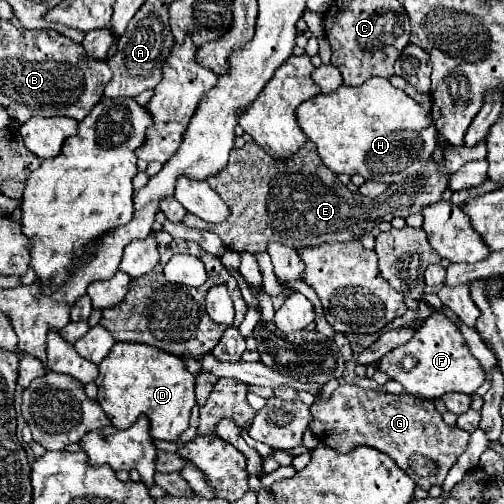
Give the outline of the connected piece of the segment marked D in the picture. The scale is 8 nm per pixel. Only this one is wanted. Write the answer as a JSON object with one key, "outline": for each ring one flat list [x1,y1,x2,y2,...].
{"outline":[[116,342,110,350,110,354,100,364,100,376,96,378,98,386,98,404,106,412,106,416,112,420,116,428,130,428,140,414,146,414,150,418,150,434,156,440,178,440,178,436,188,428,190,422,190,410,196,404,194,400,194,376,186,370,186,364,180,356,174,356,170,352,152,348,148,344,138,342]]}

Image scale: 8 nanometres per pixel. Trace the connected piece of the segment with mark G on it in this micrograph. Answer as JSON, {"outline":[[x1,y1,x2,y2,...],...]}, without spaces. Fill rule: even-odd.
{"outline":[[342,384,338,386,328,400,318,398,312,406,312,422,310,430,314,436,326,444,332,446,336,452,350,452,358,446,372,446,380,452,388,454,414,482,416,486,430,490,432,486,440,486,452,468,452,464,458,460,458,456,466,450,470,434,460,430,458,426,448,426,442,420,442,414,434,408,432,400,412,396,412,394,382,394,376,390,364,390,360,386],[412,454,422,454,432,458,438,464,438,472,434,476,422,478,408,466,408,458]]}

